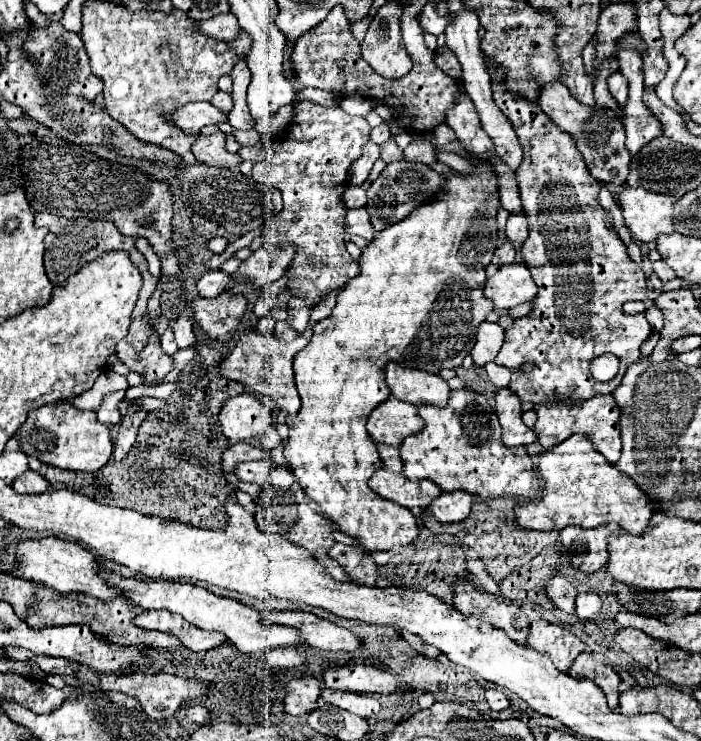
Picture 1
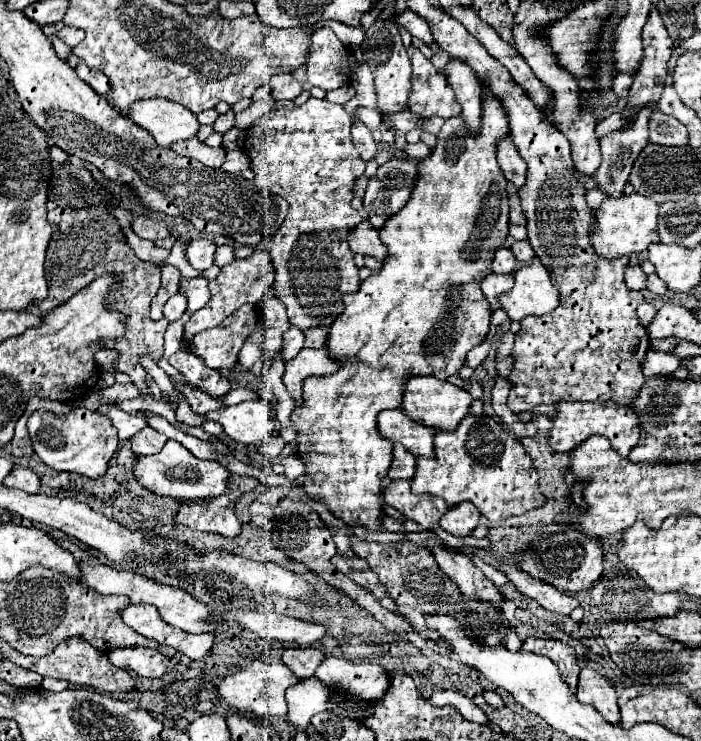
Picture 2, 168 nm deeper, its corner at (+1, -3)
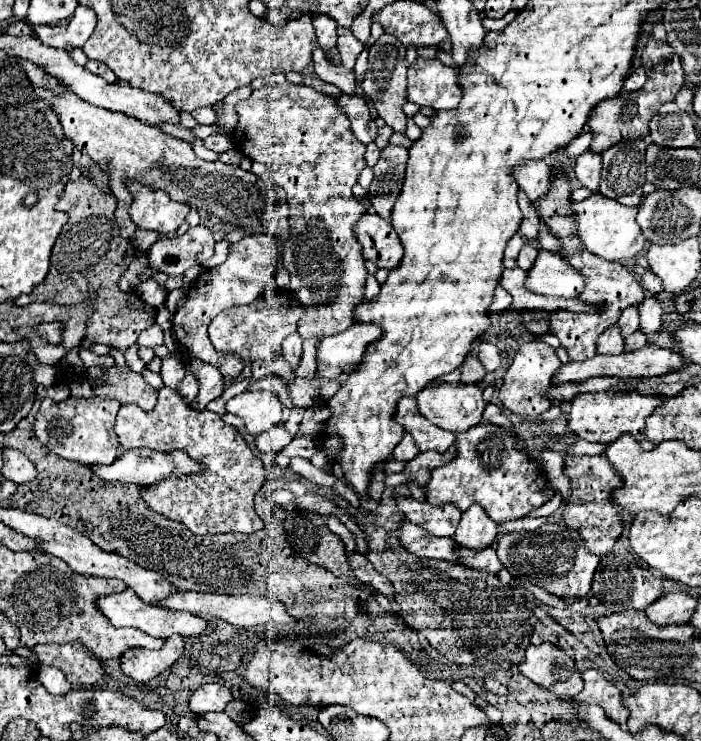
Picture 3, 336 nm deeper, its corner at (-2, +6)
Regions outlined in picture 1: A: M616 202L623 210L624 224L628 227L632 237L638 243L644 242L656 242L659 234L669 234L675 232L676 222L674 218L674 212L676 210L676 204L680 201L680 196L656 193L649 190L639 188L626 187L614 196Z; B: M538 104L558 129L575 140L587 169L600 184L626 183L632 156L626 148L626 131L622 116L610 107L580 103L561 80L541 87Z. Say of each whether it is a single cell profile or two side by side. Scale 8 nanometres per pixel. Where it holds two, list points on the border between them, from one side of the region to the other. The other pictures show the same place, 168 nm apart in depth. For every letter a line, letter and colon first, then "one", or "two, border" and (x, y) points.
A: one
B: one

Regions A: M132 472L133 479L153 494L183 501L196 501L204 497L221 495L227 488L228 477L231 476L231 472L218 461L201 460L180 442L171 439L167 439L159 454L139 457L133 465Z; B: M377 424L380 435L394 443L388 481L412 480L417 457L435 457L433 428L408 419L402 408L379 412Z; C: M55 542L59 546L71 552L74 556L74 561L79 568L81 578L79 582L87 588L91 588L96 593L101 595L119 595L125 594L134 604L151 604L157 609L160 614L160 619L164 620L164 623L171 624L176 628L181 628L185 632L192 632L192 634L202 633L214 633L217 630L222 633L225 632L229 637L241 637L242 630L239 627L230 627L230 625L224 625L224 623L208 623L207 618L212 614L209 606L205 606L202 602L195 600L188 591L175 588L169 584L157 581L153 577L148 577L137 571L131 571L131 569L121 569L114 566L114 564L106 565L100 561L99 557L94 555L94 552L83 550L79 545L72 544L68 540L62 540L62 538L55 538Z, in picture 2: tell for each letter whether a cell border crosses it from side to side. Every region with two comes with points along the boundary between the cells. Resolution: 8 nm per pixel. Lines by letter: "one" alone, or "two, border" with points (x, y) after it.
A: one
B: two, border (394, 443), (401, 443), (416, 457)
C: one

